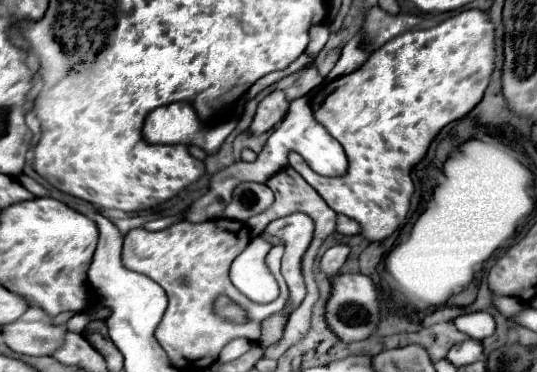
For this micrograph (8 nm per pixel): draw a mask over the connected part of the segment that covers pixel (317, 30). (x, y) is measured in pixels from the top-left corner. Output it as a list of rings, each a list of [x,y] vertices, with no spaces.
[[[327,23],[313,26],[310,29],[310,42],[305,52],[316,57],[324,48],[330,36],[330,30]]]

